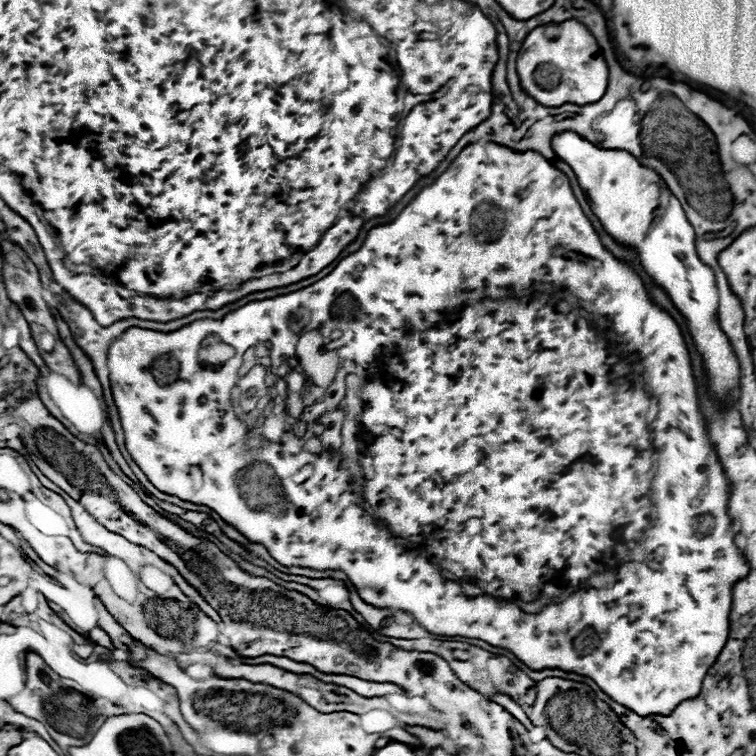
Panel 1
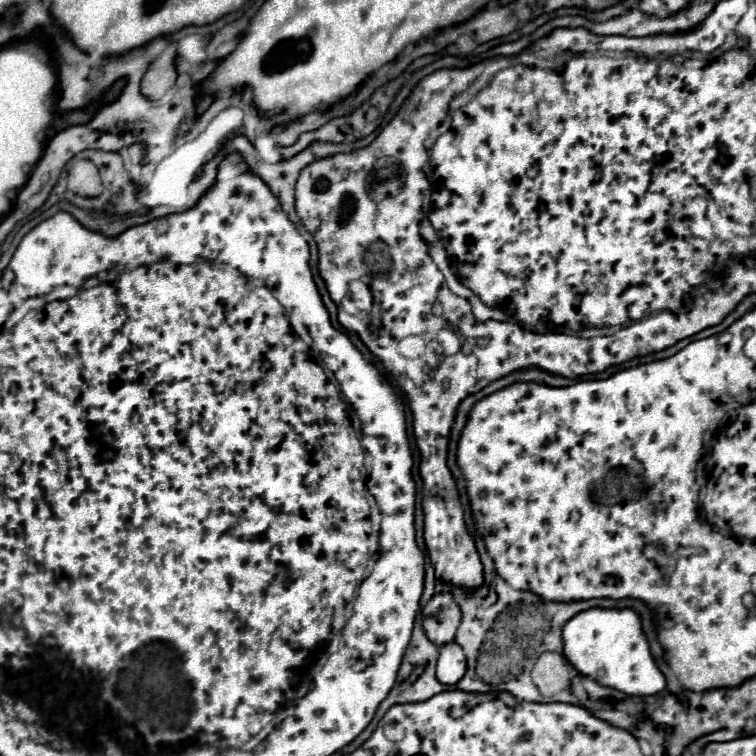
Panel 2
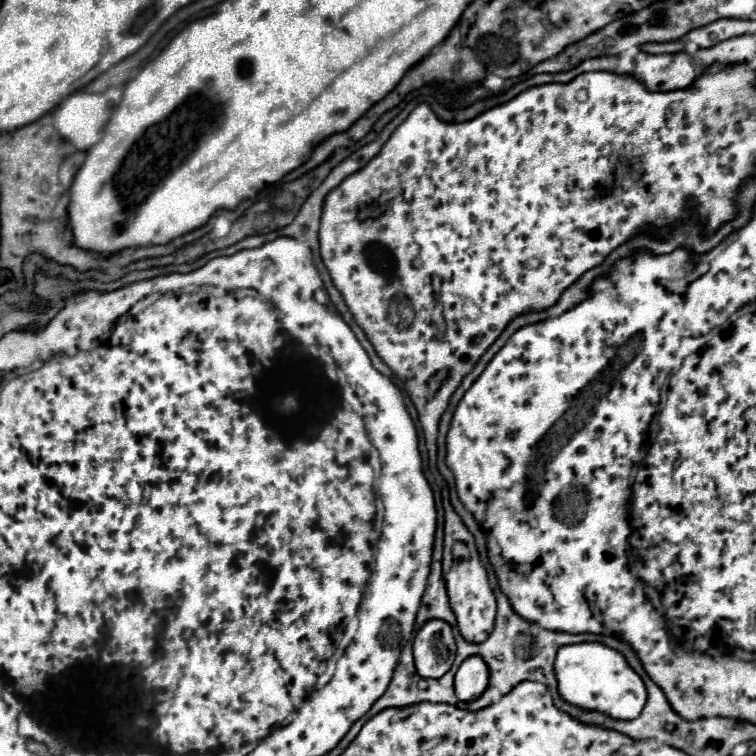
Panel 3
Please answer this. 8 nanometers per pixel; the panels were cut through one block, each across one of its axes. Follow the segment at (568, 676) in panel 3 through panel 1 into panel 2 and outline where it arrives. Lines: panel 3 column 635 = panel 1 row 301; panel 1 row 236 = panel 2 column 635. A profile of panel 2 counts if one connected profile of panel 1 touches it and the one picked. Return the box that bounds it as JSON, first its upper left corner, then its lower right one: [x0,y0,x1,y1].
[562,608,666,696]

